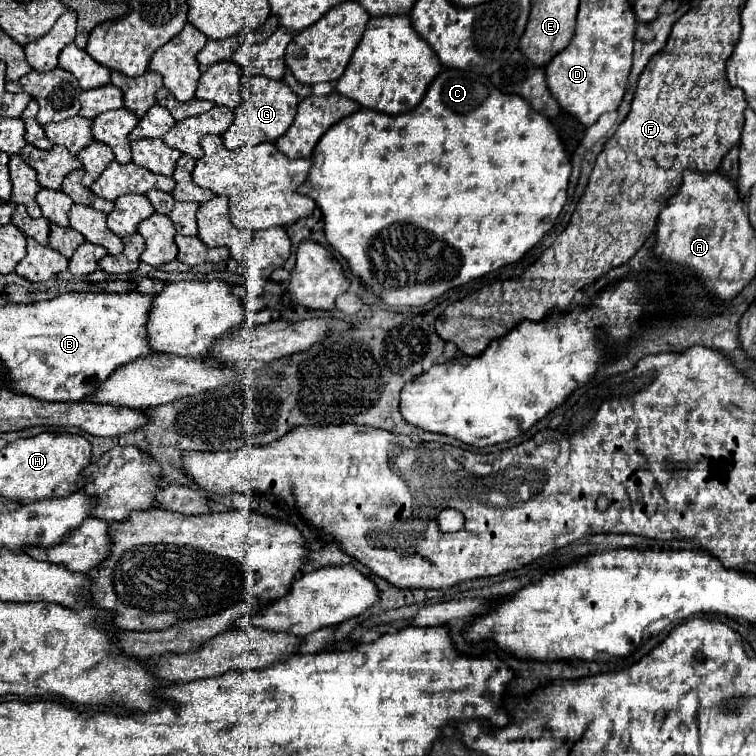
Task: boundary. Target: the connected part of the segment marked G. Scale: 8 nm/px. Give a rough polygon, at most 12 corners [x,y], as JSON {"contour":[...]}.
{"contour":[[253,76],[223,134],[229,150],[275,142],[299,98],[283,80]]}

